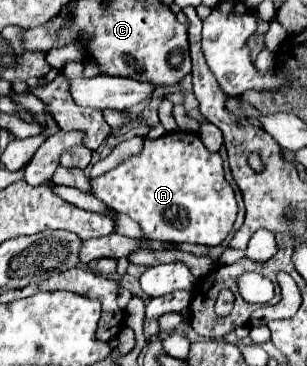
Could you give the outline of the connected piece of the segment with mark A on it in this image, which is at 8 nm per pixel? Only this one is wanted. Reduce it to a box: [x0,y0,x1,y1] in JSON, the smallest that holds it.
[91,131,237,245]

